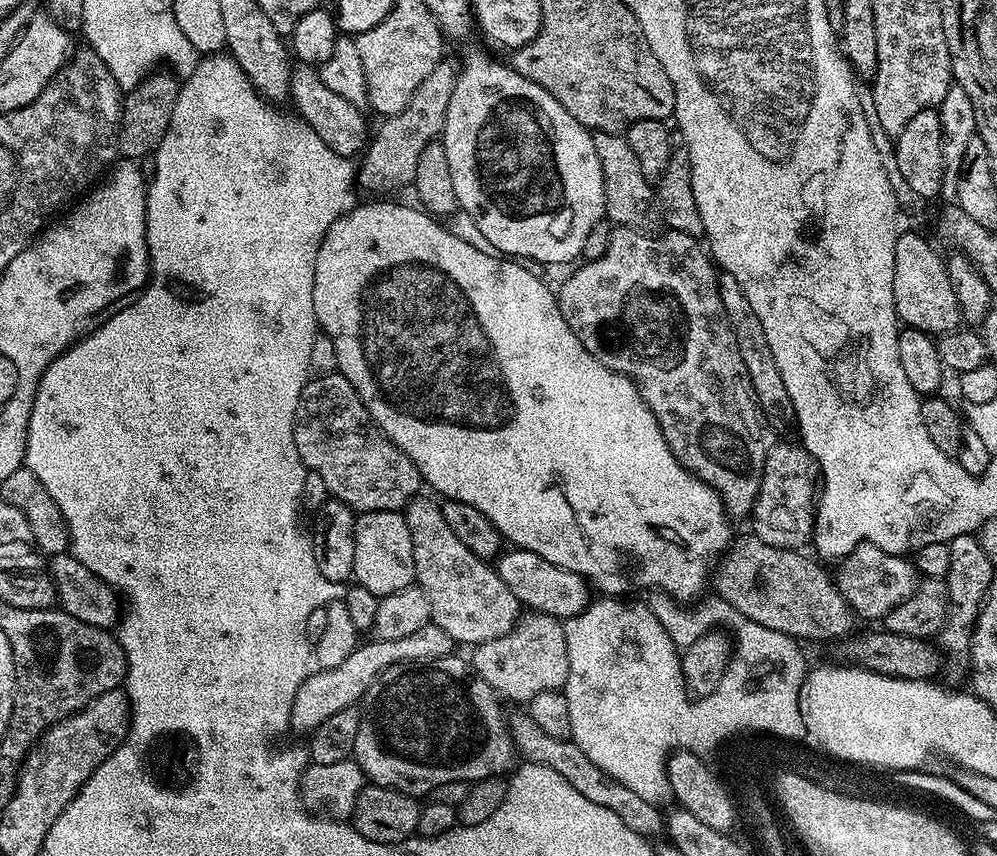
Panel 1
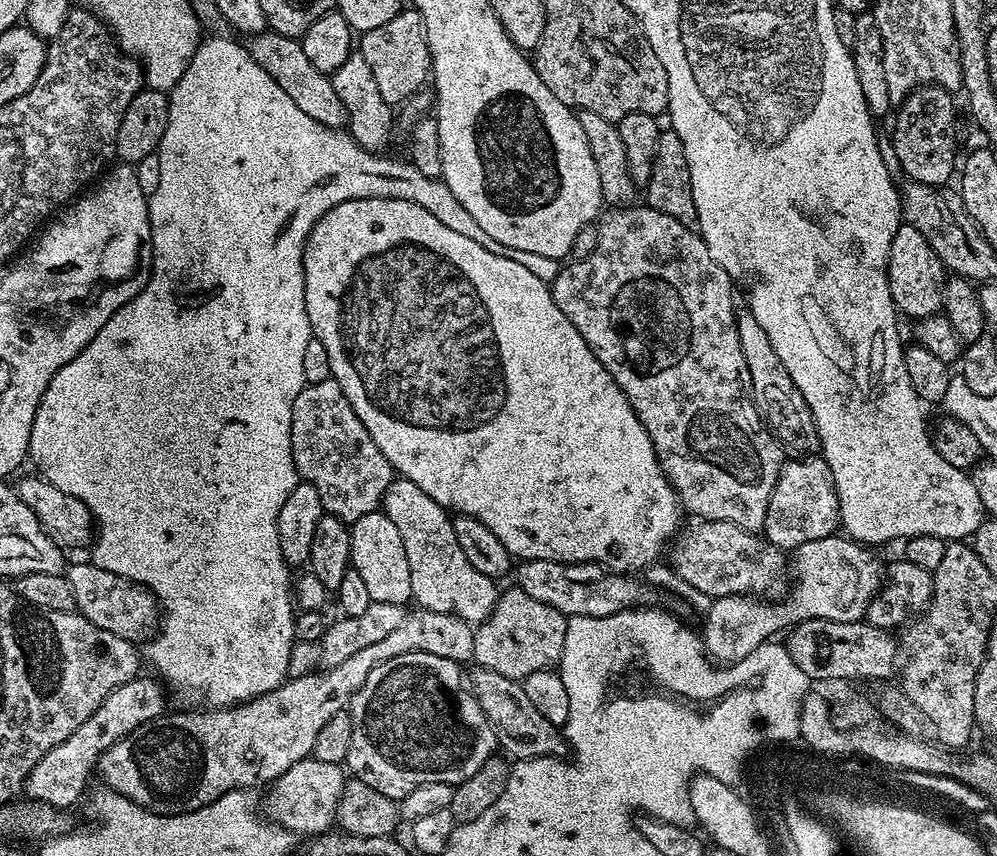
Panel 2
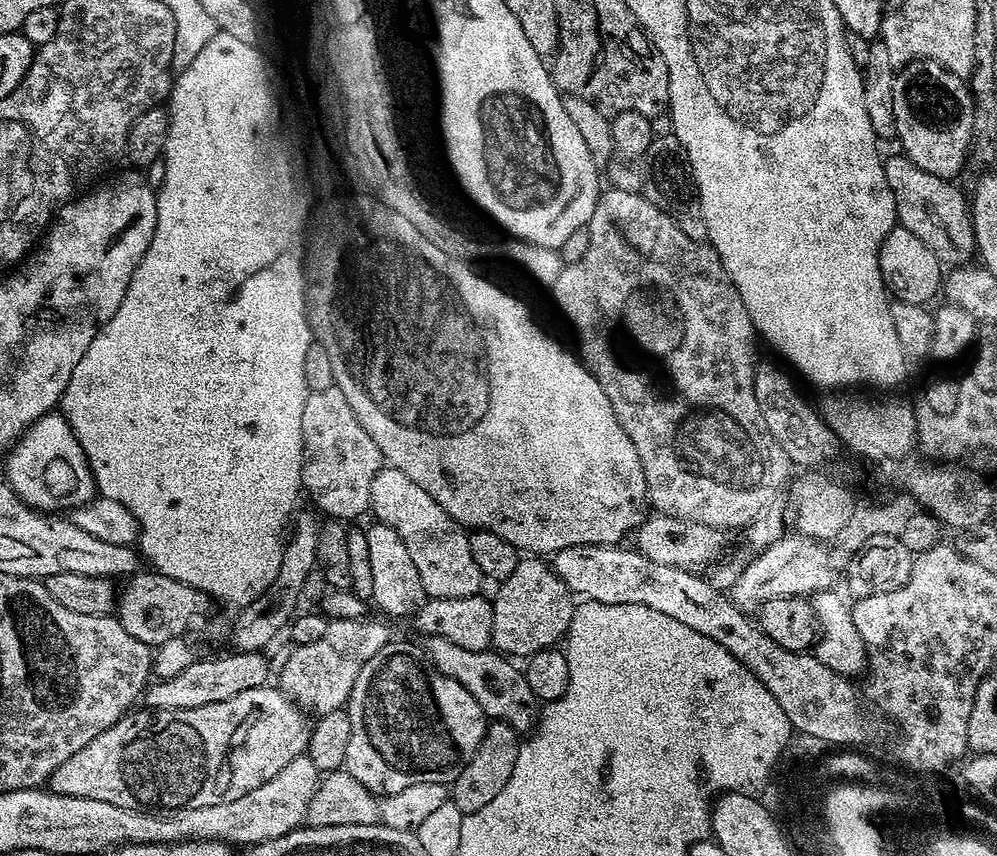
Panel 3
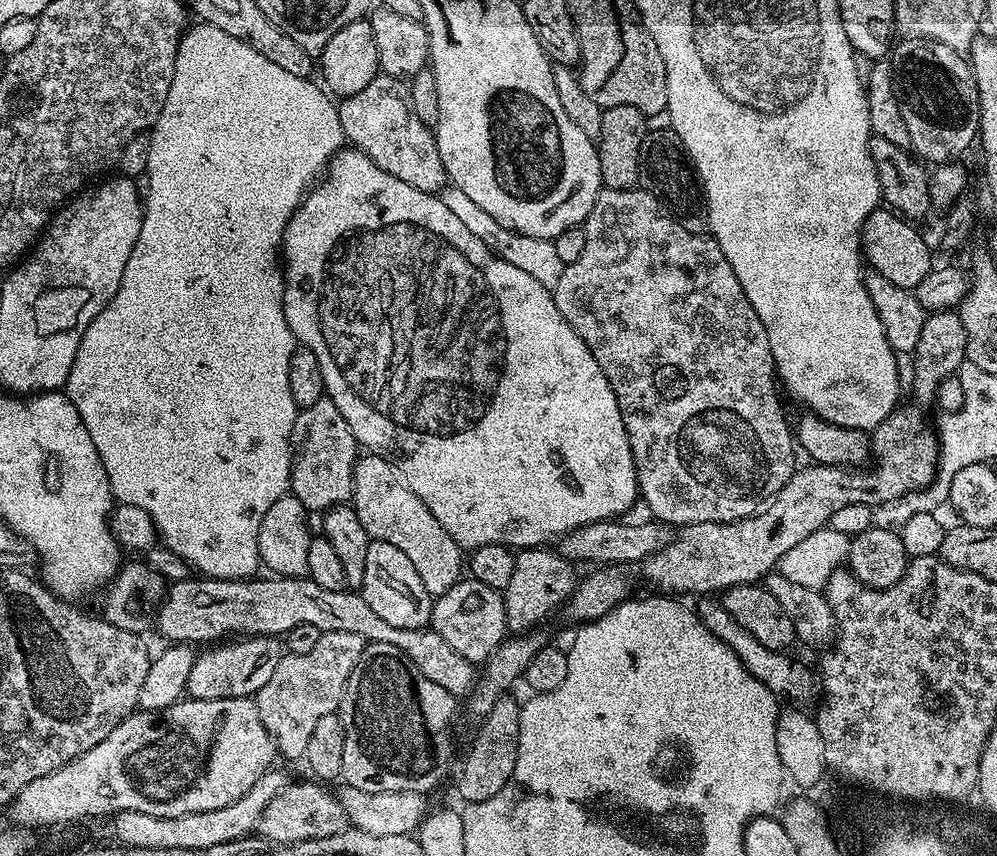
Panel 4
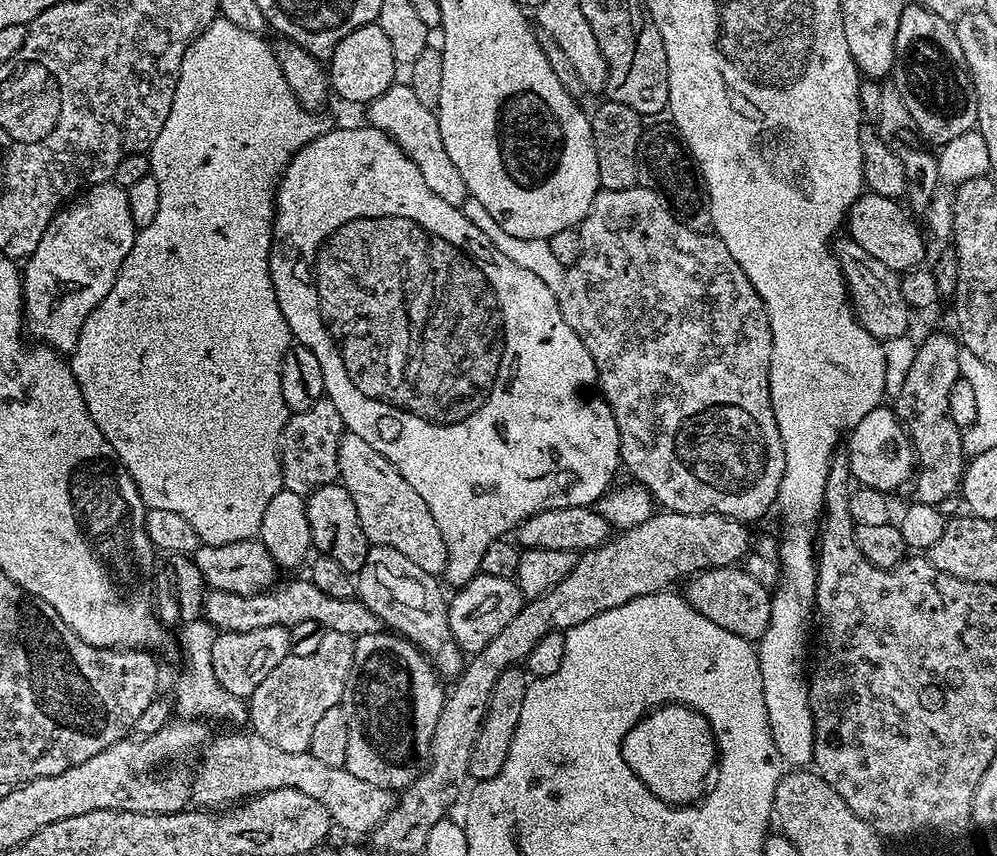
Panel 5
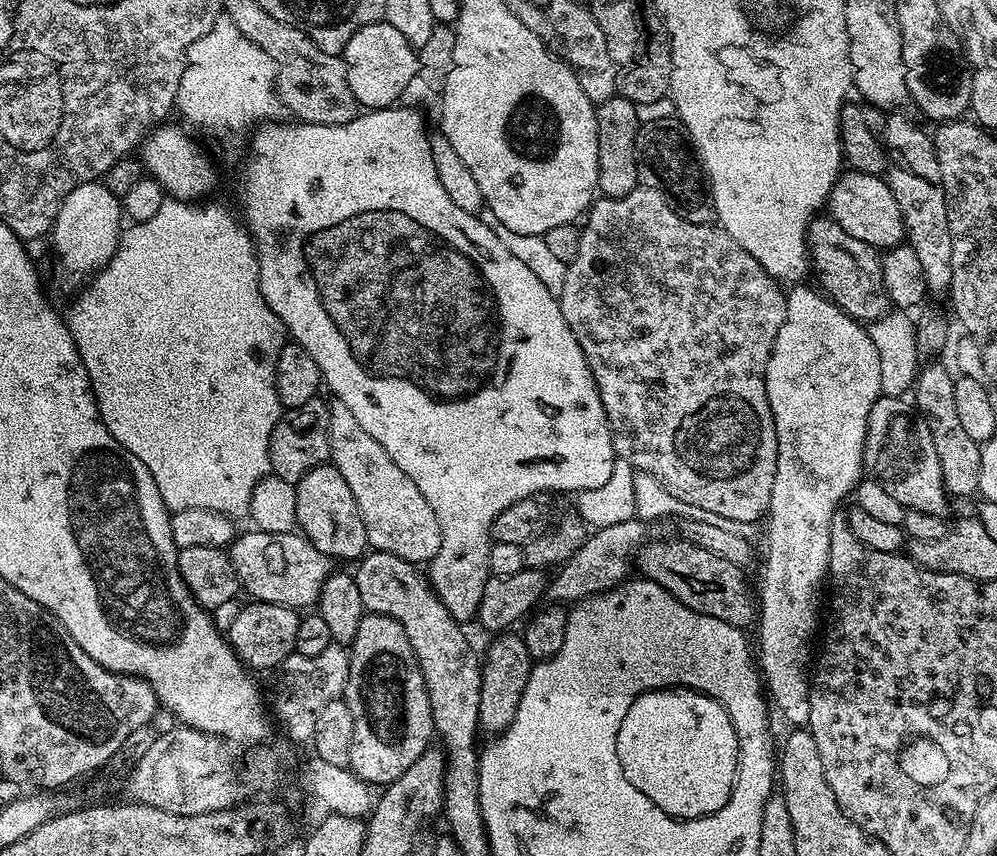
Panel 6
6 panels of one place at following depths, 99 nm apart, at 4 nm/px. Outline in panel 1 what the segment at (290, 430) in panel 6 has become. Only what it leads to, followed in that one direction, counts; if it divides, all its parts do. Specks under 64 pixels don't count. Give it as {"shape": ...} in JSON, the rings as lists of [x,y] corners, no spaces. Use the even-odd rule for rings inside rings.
{"shape":[[[320,374],[309,379],[300,392],[292,434],[298,458],[304,463],[305,469],[317,473],[325,483],[327,495],[350,506],[353,513],[395,512],[403,509],[419,493],[416,491],[422,488],[419,470],[412,465],[412,460],[405,452],[401,452],[387,436],[373,427],[364,404],[345,376]]]}

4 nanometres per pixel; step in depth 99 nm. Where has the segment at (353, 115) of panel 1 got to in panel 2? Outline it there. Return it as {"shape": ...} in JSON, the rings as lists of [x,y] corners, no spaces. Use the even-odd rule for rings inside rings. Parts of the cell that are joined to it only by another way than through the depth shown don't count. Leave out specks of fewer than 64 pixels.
{"shape":[[[268,30],[263,34],[253,35],[249,40],[252,41],[247,41],[246,47],[254,62],[258,62],[258,66],[262,66],[262,70],[266,70],[270,78],[274,78],[279,88],[290,94],[294,106],[298,106],[302,114],[309,115],[310,118],[314,118],[314,122],[327,128],[340,130],[345,127],[348,115],[342,106],[342,98],[334,94],[329,73],[320,72],[318,66],[311,64],[310,58],[306,58],[306,50],[302,50],[299,39],[279,36],[278,33]]]}

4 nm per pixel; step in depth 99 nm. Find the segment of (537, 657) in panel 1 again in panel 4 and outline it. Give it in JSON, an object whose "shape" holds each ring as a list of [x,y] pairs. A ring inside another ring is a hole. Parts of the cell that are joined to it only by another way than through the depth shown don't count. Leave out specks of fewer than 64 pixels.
{"shape":[[[547,547],[524,548],[516,552],[516,565],[514,575],[510,582],[502,589],[504,605],[506,606],[506,622],[508,632],[519,634],[539,629],[540,624],[552,611],[567,604],[568,597],[575,590],[578,575],[574,569],[573,561],[559,554],[551,556]]]}

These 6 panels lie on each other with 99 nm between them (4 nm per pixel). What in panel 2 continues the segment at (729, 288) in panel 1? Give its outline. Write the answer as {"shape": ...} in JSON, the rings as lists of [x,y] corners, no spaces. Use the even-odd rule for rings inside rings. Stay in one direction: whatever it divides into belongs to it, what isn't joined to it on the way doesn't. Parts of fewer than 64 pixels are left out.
{"shape":[[[747,310],[737,311],[736,329],[738,342],[742,345],[742,355],[746,357],[746,370],[750,370],[750,395],[761,417],[785,453],[796,458],[811,456],[820,447],[820,439],[810,414],[810,406],[806,406],[806,398],[794,386],[794,378],[790,378],[790,370],[782,366],[782,358],[774,350],[770,342],[770,334],[762,330],[758,318]]]}

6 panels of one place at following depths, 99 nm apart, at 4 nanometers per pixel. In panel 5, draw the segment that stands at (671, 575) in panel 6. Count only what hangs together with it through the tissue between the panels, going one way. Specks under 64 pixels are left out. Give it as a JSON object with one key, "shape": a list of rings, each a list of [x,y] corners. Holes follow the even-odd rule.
{"shape":[[[743,567],[708,568],[704,572],[697,572],[687,581],[686,599],[698,614],[710,618],[714,626],[722,626],[722,630],[730,630],[730,634],[738,634],[744,640],[759,641],[762,634],[770,626],[770,610],[772,596],[769,589],[752,578]]]}

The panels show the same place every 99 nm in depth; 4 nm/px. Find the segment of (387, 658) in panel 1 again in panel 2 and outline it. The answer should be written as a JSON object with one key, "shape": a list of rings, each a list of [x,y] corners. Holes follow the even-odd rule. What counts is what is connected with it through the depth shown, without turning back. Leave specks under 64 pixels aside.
{"shape":[[[419,606],[413,609],[413,612],[412,609],[405,611],[402,623],[393,632],[386,634],[386,638],[358,650],[358,654],[352,654],[350,658],[346,658],[346,662],[338,666],[320,670],[324,672],[312,672],[309,676],[293,675],[285,679],[274,691],[227,708],[188,710],[192,712],[176,712],[173,716],[165,714],[157,716],[149,724],[140,724],[130,730],[126,738],[114,742],[114,746],[110,746],[100,756],[98,776],[100,774],[104,779],[101,780],[103,787],[122,794],[122,798],[130,798],[130,802],[138,806],[159,812],[161,816],[173,816],[179,812],[192,812],[195,808],[201,808],[203,804],[217,800],[223,792],[229,792],[232,788],[256,790],[259,789],[259,784],[271,785],[272,781],[286,774],[286,770],[290,770],[294,762],[302,762],[311,757],[318,730],[322,730],[322,726],[326,726],[326,722],[330,722],[334,714],[345,711],[351,705],[352,698],[362,686],[362,682],[366,682],[366,674],[374,666],[386,662],[386,658],[398,658],[398,654],[425,652],[457,662],[472,660],[473,625],[454,614],[442,614],[438,610],[426,610]]]}

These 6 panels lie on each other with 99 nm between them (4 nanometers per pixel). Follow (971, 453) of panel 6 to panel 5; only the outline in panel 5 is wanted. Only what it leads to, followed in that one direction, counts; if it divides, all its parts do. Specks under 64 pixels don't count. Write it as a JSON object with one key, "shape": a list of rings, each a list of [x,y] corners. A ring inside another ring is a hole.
{"shape":[[[932,332],[923,341],[916,345],[914,363],[906,374],[906,382],[902,382],[902,390],[894,397],[894,411],[901,424],[908,429],[908,437],[912,440],[912,449],[916,452],[916,484],[915,503],[943,505],[943,500],[948,500],[952,495],[957,495],[964,479],[966,457],[964,455],[964,438],[962,429],[950,418],[950,386],[960,379],[958,370],[958,354],[961,345],[955,335],[947,336],[944,332]]]}

